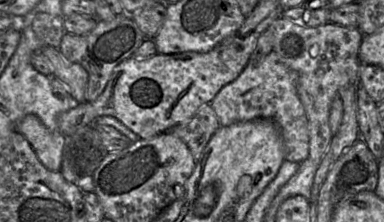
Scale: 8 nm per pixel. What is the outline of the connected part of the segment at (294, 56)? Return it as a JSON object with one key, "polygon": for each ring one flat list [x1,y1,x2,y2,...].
{"polygon":[[278,17,269,27,268,29,270,29,273,32,274,35,274,46,273,46,273,51,275,51,277,53,277,55,279,56,279,58,281,59,281,61,291,70,291,72,293,72,293,79,294,82,296,84,296,88,297,88,297,94,299,96,299,99,304,107,305,110,305,114,308,120,308,130,309,130,309,158,311,160,313,160,316,164,319,164,324,156,324,154,326,153,330,142,332,140,332,137,334,135,332,135,331,130,330,130,330,125,329,125,329,114,330,114,330,108,331,108,331,104,332,101,334,100,334,98,339,95,339,89,348,85,348,84,355,84,356,88,357,88,357,82,359,82,359,71,360,71,360,65,361,62,359,61,359,49,361,46,361,42,363,39,363,34,362,32,358,29,358,28,354,28,354,27,345,27,345,26,341,26,338,24,334,24,334,23,327,23,324,25,319,25,316,27,304,27,301,26,285,17]]}

